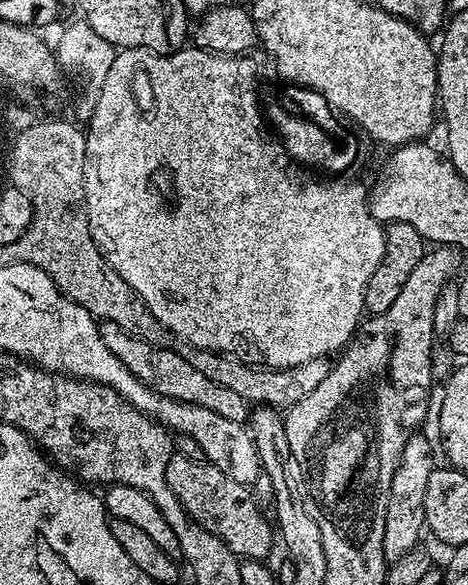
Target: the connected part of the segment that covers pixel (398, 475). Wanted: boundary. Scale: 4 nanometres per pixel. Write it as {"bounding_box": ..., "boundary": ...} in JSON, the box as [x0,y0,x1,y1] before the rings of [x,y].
{"bounding_box":[383,434,435,562],"boundary":[[[415,434],[403,446],[399,466],[395,466],[395,478],[391,478],[391,490],[387,494],[387,510],[383,522],[383,550],[386,561],[394,562],[403,558],[417,545],[417,539],[425,528],[423,498],[427,498],[427,478],[431,478],[435,467],[433,448],[422,434]]]}

